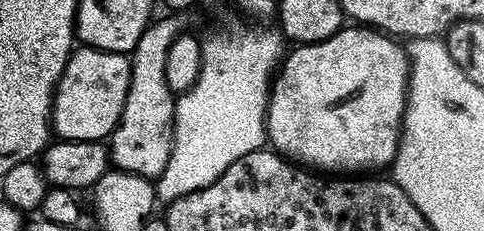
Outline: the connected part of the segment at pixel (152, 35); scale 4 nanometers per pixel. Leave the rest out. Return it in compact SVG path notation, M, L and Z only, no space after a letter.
M167 17L171 18L151 22L129 55L131 79L129 92L125 96L125 108L115 130L109 135L111 166L152 180L158 180L165 172L175 139L177 98L165 80L165 56L169 56L169 48L181 33L181 26L175 19L178 17Z

